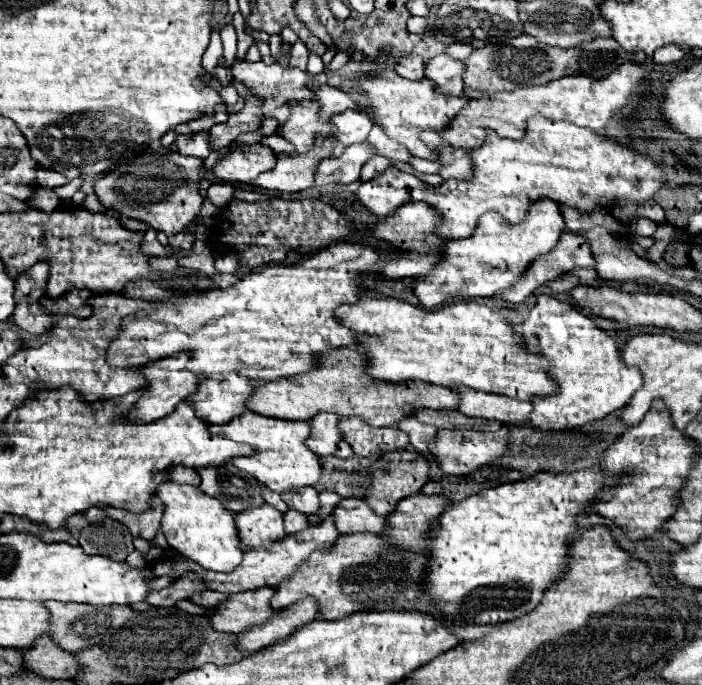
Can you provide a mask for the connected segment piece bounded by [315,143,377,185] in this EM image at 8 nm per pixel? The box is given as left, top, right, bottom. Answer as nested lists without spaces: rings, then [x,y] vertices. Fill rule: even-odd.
[[[359,143],[347,147],[341,157],[337,159],[321,159],[315,169],[315,185],[329,185],[329,183],[353,183],[357,181],[361,167],[375,157],[375,149],[367,143]]]

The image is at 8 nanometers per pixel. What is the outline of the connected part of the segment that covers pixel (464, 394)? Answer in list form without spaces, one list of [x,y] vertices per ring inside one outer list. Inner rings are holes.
[[[457,387],[457,393],[459,393],[459,405],[455,407],[457,411],[471,417],[495,419],[503,425],[523,423],[529,417],[529,411],[533,409],[529,401],[509,399],[505,395],[489,395],[483,391],[473,391],[469,387]]]

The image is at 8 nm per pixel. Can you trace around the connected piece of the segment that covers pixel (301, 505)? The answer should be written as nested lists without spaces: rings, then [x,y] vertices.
[[[305,487],[299,493],[287,493],[285,503],[291,509],[297,509],[297,511],[301,511],[305,515],[311,515],[319,507],[319,495],[317,495],[317,491],[313,487]]]

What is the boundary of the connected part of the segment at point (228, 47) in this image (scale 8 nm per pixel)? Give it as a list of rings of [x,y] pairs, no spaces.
[[[233,24],[225,25],[220,31],[223,45],[223,58],[225,67],[230,68],[234,64],[237,52],[237,34]]]

